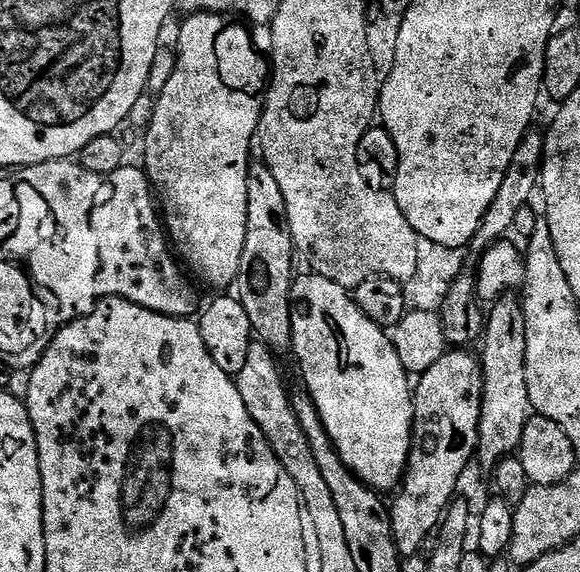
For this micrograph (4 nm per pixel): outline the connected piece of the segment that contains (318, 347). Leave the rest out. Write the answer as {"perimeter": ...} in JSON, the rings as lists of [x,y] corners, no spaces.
{"perimeter":[[[306,272],[294,279],[291,284],[291,319],[293,320],[293,340],[291,348],[293,358],[299,361],[299,370],[303,373],[302,385],[310,394],[321,420],[325,424],[325,432],[333,440],[341,460],[347,467],[361,479],[367,486],[380,492],[391,492],[398,487],[403,480],[403,472],[407,468],[407,457],[411,451],[411,425],[413,424],[413,382],[407,370],[401,364],[401,356],[397,356],[397,348],[391,342],[391,335],[382,326],[378,326],[361,308],[355,303],[354,297],[343,286],[333,284],[333,280],[325,280],[325,276],[314,272]]]}

